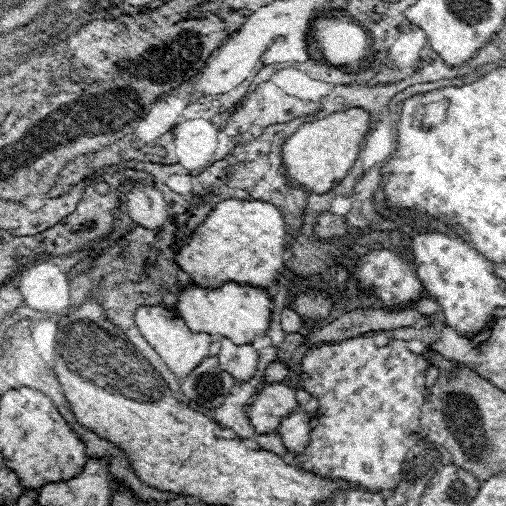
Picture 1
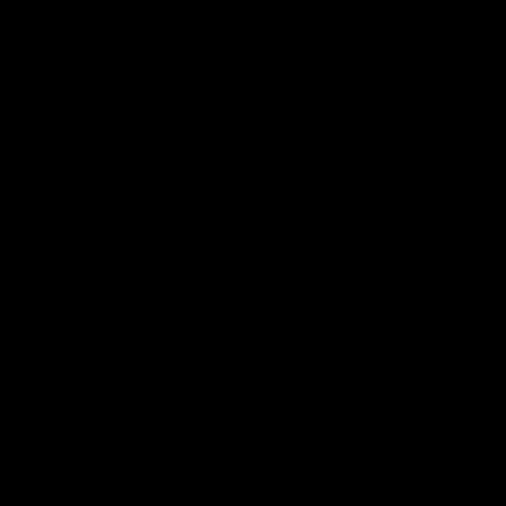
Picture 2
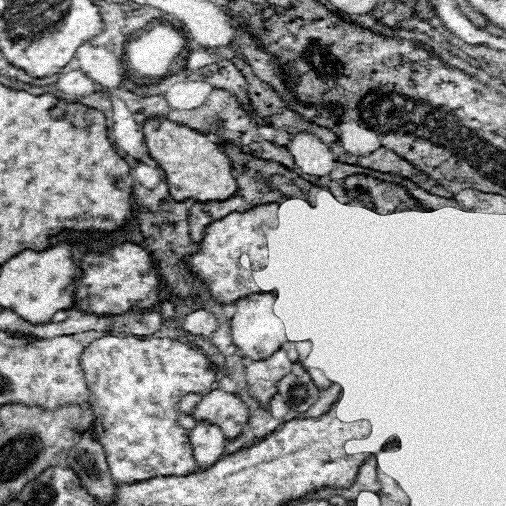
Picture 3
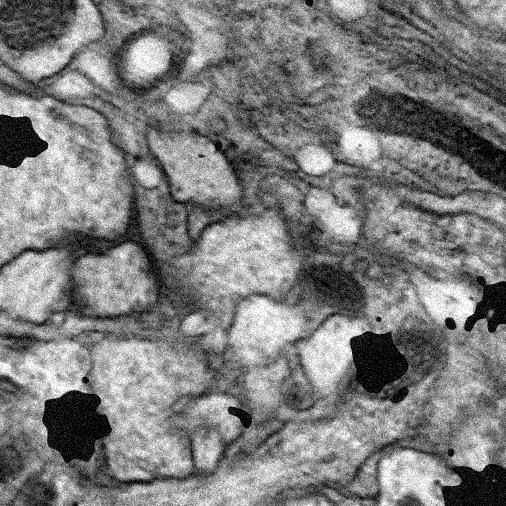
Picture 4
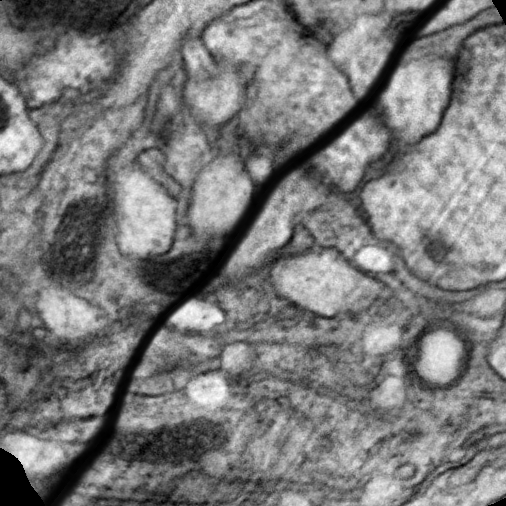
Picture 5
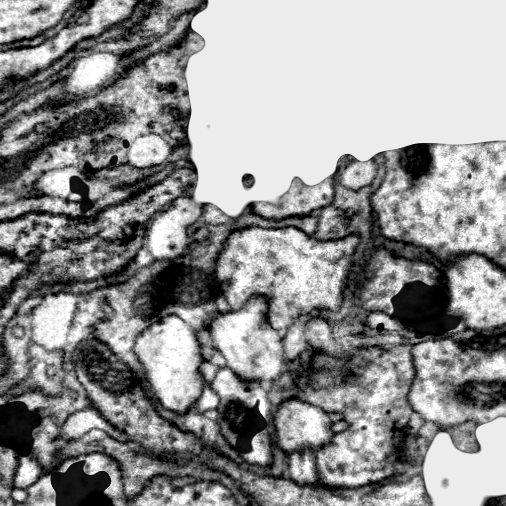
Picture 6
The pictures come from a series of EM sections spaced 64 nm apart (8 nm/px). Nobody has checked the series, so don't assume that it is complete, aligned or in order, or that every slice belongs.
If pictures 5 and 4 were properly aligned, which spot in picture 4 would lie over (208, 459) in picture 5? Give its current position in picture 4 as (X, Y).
(394, 91)

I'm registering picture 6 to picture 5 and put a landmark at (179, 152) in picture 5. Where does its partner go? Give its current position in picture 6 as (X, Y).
(234, 392)

